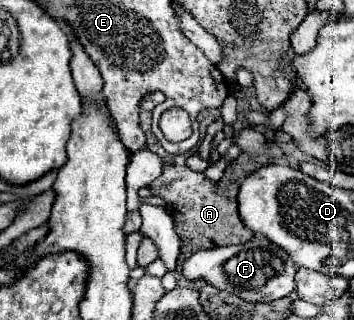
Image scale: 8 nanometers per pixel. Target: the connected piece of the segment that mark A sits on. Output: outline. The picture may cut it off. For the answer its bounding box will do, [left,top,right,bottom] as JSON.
[140,92,254,262]

